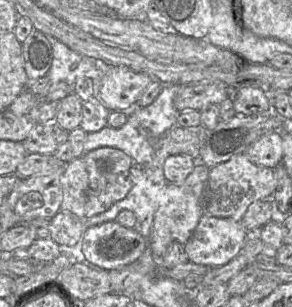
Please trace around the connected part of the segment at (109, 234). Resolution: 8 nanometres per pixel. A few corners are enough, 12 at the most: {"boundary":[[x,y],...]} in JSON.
{"boundary":[[133,228],[85,229],[79,249],[103,270],[135,263],[147,248]]}

